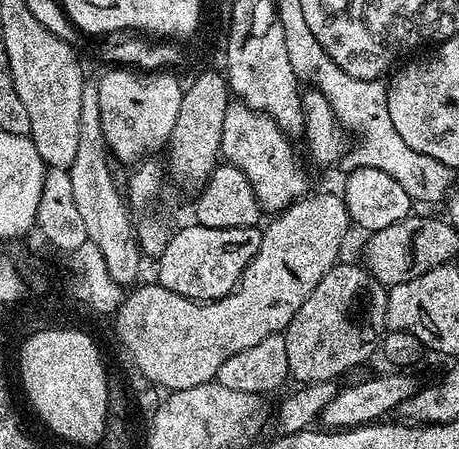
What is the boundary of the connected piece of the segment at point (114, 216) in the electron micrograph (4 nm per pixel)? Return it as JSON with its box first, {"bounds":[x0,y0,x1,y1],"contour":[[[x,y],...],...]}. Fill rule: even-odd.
{"bounds":[68,82,142,287],"contour":[[[84,82],[81,99],[80,134],[76,158],[68,169],[75,202],[83,218],[88,240],[101,251],[109,275],[124,287],[134,284],[139,275],[142,254],[135,248],[133,221],[122,192],[117,189],[109,158],[107,141],[101,131],[100,95],[96,82]]]}

